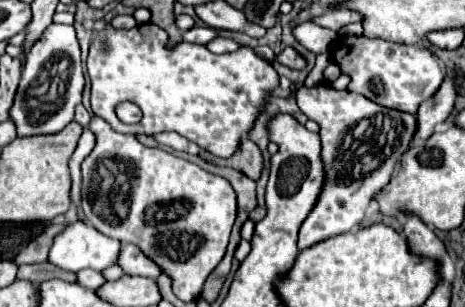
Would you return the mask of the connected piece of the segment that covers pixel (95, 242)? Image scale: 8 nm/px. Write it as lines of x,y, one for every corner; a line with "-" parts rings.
72,222
54,238
48,262
68,272
78,272
82,268
100,272
116,262
120,246
118,240
104,236
92,228
92,224

